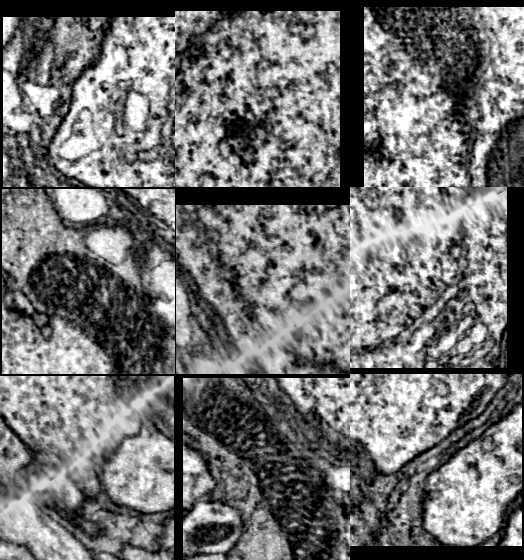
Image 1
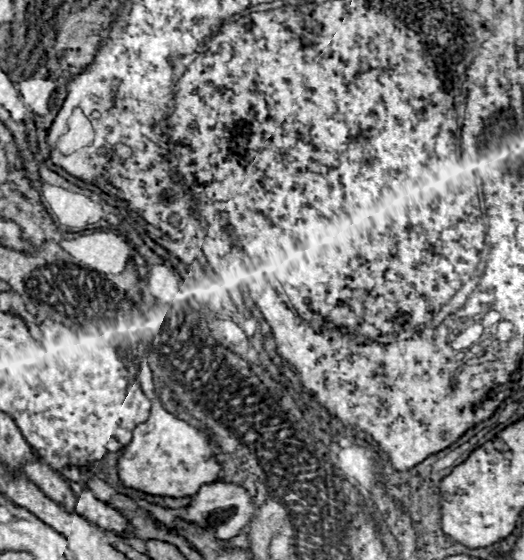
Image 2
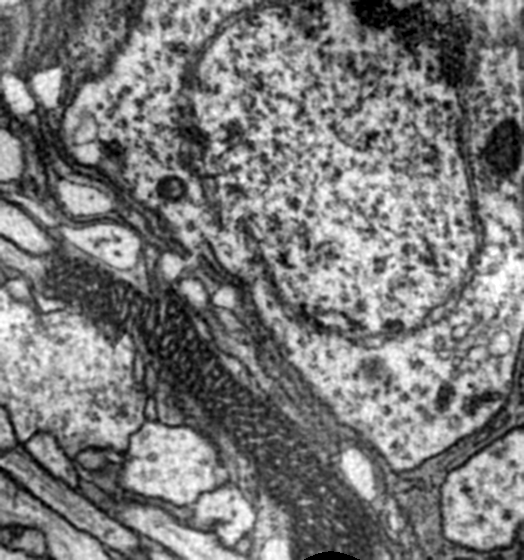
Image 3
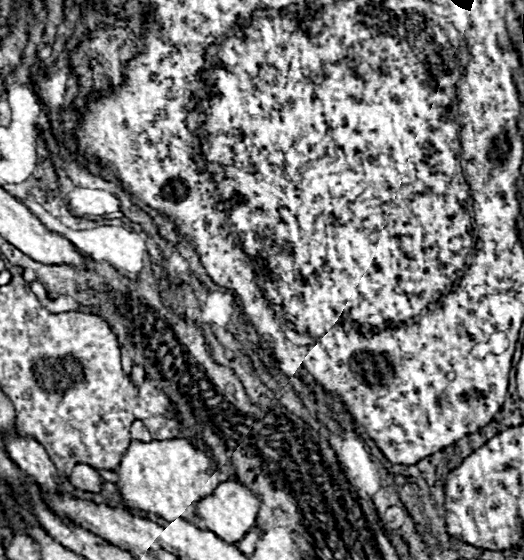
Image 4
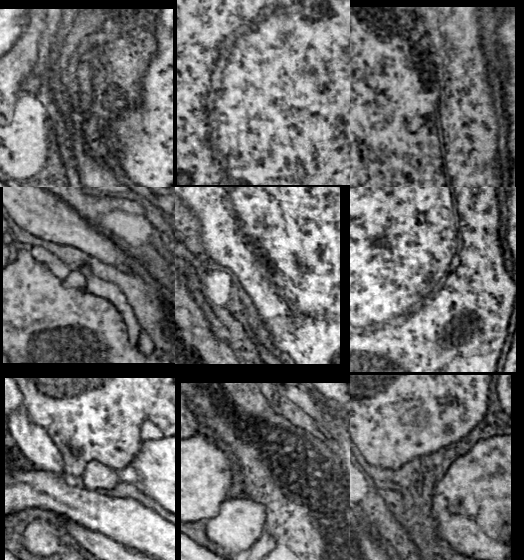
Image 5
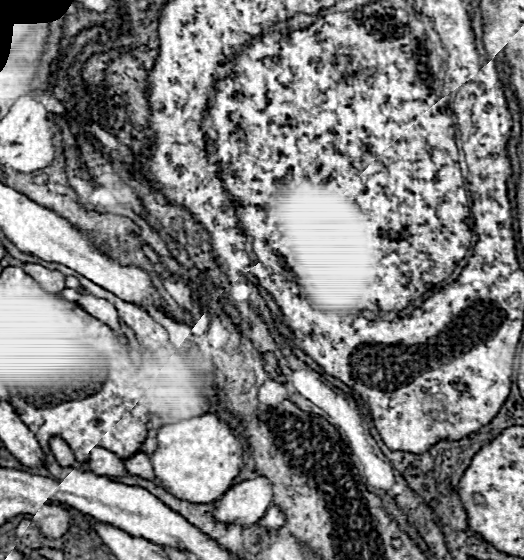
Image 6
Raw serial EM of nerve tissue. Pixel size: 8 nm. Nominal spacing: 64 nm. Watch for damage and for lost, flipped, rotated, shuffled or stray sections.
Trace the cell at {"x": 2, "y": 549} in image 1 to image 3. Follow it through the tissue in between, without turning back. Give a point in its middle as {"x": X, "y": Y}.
{"x": 32, "y": 542}

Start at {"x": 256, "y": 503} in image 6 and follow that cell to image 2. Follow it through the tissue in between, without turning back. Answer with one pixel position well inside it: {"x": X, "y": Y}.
{"x": 223, "y": 508}

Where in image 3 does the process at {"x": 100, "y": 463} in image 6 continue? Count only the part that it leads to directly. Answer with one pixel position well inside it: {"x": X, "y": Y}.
{"x": 92, "y": 459}

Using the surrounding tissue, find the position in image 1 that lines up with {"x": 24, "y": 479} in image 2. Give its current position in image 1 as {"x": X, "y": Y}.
{"x": 16, "y": 477}

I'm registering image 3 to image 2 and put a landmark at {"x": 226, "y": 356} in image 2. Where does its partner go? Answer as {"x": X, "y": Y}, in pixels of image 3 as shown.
{"x": 220, "y": 364}

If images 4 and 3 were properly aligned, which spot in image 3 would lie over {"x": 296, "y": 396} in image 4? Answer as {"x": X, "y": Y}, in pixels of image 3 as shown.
{"x": 298, "y": 397}

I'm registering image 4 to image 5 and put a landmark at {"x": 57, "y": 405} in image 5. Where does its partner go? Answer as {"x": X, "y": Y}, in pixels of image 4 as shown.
{"x": 47, "y": 409}

